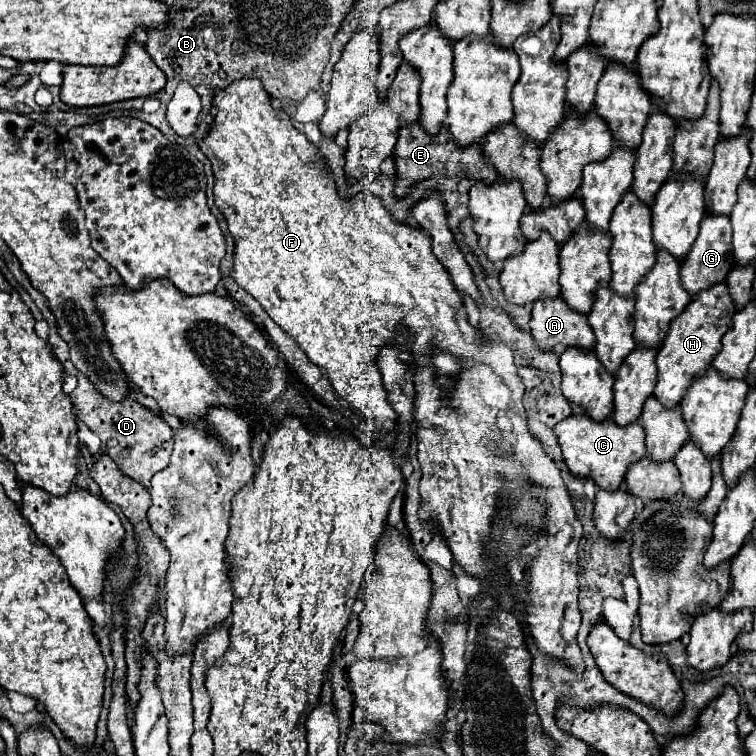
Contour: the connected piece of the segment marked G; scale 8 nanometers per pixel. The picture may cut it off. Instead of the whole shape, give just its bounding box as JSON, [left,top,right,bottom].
[682,214,734,296]

